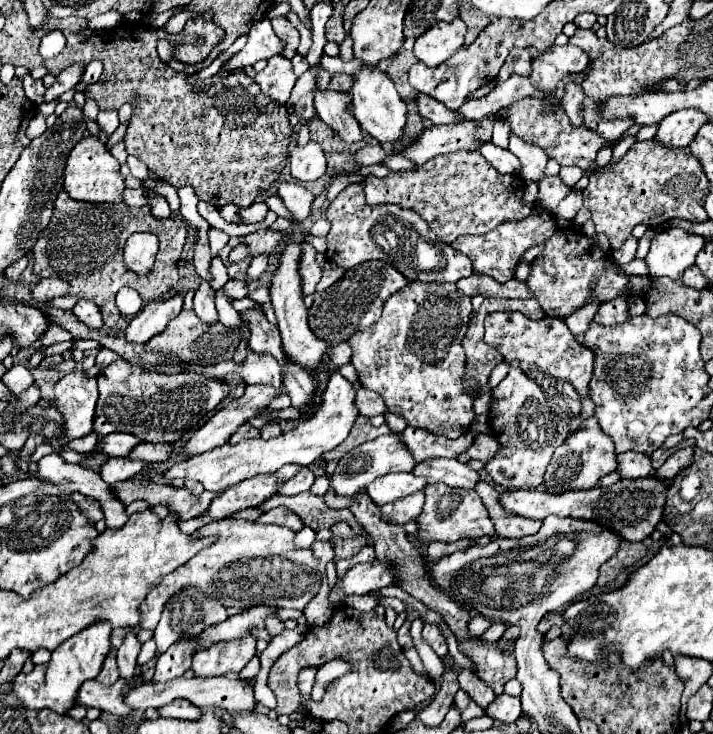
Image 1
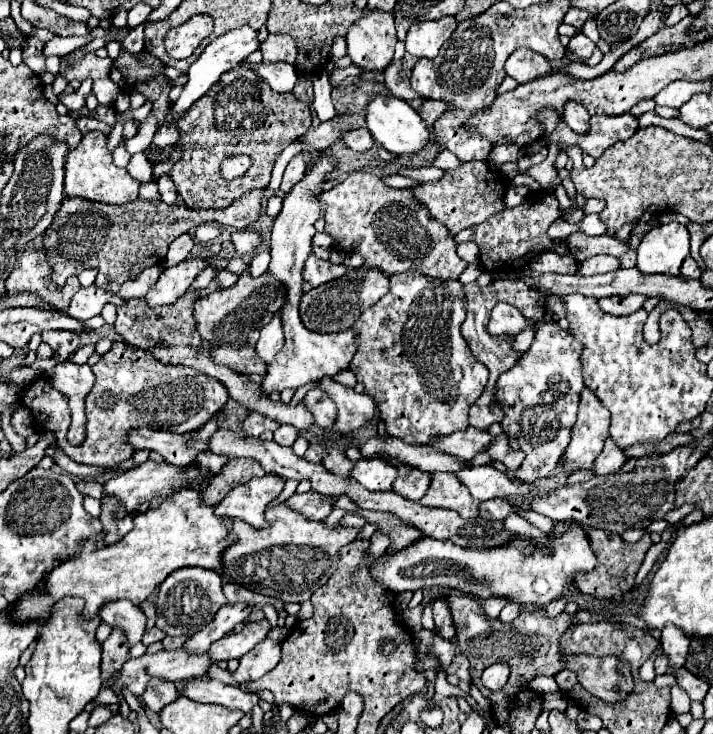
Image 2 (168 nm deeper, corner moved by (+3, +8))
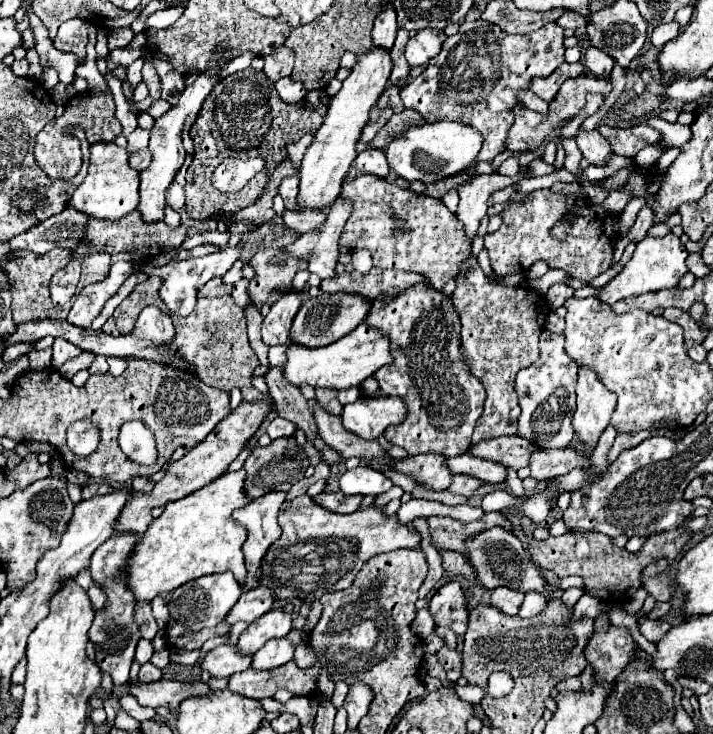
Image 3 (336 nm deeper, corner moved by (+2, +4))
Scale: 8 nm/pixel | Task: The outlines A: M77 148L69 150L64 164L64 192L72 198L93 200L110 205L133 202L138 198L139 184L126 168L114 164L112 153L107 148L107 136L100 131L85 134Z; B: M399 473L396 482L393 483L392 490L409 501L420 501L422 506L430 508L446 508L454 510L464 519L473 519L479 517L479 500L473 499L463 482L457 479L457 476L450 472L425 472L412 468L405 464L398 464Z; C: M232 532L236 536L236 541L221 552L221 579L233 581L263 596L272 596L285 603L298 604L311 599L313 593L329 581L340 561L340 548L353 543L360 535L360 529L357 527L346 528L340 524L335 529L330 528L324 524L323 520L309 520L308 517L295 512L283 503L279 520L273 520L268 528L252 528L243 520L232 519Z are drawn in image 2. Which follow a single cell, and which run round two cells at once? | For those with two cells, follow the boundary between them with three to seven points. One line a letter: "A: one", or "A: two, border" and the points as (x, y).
A: one
B: two, border (431, 473), (427, 489), (420, 500)
C: one

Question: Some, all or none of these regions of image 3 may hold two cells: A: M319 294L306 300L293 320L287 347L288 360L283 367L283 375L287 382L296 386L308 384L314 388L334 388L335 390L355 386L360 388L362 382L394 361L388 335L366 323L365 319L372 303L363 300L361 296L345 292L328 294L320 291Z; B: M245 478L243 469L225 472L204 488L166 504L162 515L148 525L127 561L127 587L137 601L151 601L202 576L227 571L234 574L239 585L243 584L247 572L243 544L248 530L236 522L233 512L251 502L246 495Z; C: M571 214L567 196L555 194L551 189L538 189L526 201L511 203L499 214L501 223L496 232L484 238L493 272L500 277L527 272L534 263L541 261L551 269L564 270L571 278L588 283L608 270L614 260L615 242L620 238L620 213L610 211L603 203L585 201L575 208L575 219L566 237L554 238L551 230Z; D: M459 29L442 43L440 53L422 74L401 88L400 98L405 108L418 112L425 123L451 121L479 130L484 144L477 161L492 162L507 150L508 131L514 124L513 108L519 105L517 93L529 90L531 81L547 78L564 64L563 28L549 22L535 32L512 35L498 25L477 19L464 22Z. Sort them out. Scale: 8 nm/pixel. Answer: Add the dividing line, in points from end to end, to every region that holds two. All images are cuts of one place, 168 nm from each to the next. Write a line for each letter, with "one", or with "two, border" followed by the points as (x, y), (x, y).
A: two, border (364, 321), (339, 339), (326, 345), (307, 347), (297, 343), (289, 343)
B: one
C: one
D: one

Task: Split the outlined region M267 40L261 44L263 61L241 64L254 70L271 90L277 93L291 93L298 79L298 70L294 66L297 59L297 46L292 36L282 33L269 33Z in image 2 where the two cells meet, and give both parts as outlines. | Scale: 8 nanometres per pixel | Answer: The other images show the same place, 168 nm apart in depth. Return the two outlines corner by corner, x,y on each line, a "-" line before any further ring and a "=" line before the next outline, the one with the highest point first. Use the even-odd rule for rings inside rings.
269,33
267,40
261,44
261,53
265,63
295,64
297,59
297,46
292,36
282,33
=
243,61
241,64
254,70
271,87
271,90
277,93
291,93
298,79
298,70
292,64
265,63
265,61
258,64

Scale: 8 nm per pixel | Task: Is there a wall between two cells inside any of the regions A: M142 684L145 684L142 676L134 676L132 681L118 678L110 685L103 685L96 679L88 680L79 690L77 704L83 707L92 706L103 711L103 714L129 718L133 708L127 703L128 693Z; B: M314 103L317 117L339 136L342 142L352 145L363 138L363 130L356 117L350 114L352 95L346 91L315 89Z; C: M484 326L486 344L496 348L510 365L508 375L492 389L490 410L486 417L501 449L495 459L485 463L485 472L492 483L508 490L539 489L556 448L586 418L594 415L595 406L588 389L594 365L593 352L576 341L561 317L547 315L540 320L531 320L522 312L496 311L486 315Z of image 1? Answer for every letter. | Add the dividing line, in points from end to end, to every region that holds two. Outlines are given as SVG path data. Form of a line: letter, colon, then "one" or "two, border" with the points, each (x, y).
A: one
B: one
C: one

